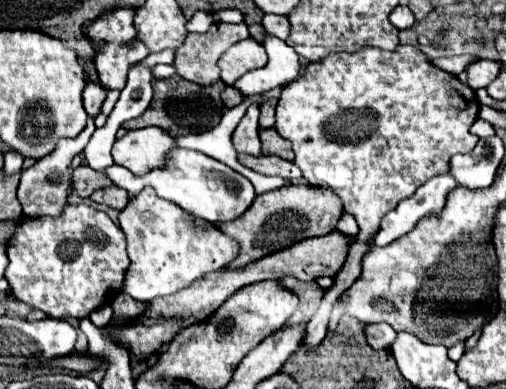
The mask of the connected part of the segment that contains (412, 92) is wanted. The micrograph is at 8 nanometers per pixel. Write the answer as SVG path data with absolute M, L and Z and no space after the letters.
M399 46L397 50L393 52L385 52L385 50L379 50L379 48L363 48L359 52L353 52L353 54L347 54L347 52L337 52L337 54L329 54L327 58L319 60L319 62L311 62L305 72L299 76L299 80L295 80L293 84L285 86L281 90L281 96L279 96L279 102L277 102L277 122L275 122L275 130L279 132L279 136L287 138L291 144L293 144L293 152L295 152L295 164L301 168L303 172L303 178L311 184L311 186L325 186L325 188L331 188L341 200L343 200L343 208L347 214L355 216L357 224L359 224L359 234L357 234L357 242L353 242L353 246L349 248L349 254L347 254L347 260L345 260L345 266L341 268L341 272L335 276L335 282L333 286L329 286L325 290L325 296L329 294L329 300L337 300L361 274L361 258L363 254L371 248L371 242L373 242L373 236L375 232L379 230L379 220L393 208L397 208L397 204L403 200L403 198L409 198L415 194L415 190L419 186L423 186L429 178L437 176L437 174L443 174L447 172L449 168L449 160L453 154L465 154L465 152L471 152L477 144L477 136L473 136L469 132L471 124L477 120L477 112L479 112L479 102L477 102L477 96L475 96L475 90L461 84L453 74L449 72L443 72L439 70L437 66L433 66L429 62L429 58L417 48L417 46Z

